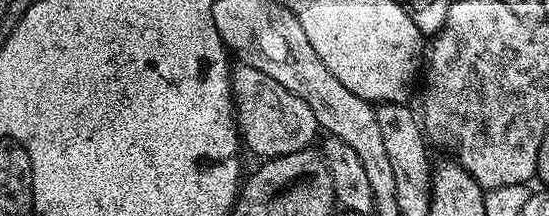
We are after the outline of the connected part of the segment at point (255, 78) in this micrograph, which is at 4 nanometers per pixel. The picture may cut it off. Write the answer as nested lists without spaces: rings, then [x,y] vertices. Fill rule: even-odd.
[[[237,65],[232,72],[232,101],[240,136],[247,153],[249,150],[250,153],[257,154],[257,159],[267,160],[311,147],[315,143],[316,134],[318,135],[318,127],[314,112],[310,112],[306,100],[298,100],[298,96],[294,96],[286,88],[282,88],[282,84],[278,84],[278,80],[265,76],[257,66],[243,65],[240,67]]]

